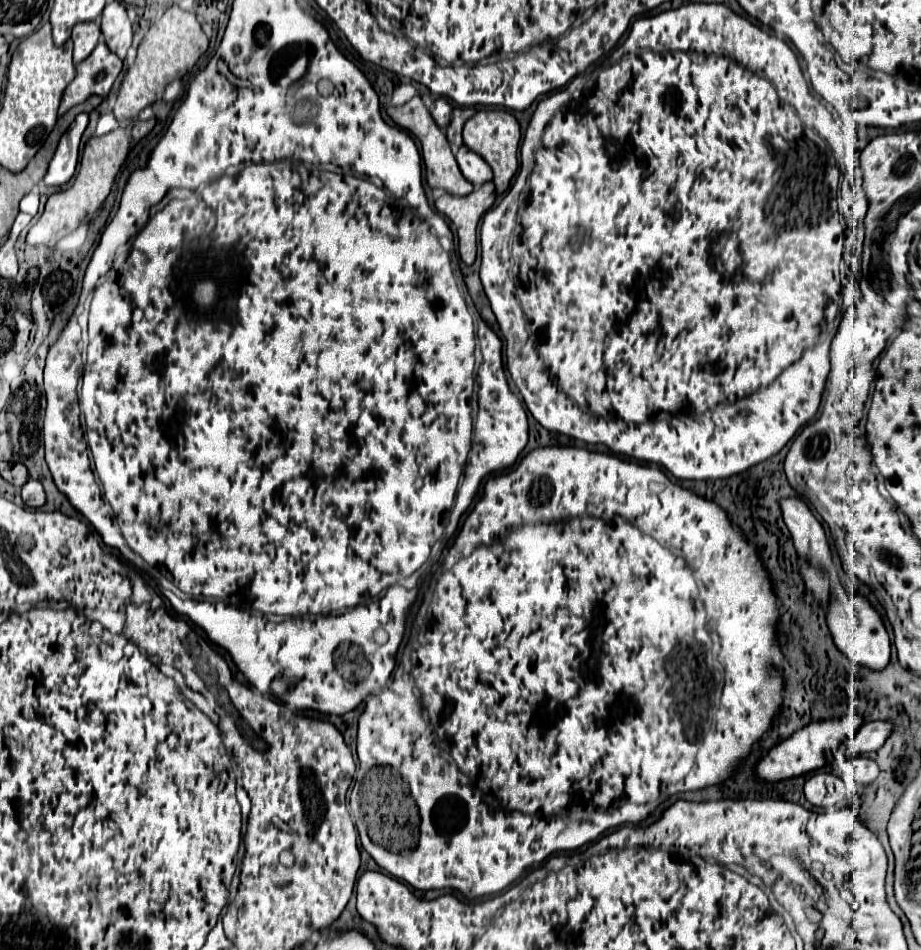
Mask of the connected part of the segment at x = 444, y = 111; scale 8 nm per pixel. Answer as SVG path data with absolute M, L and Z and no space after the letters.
M438 98L438 100L434 102L434 106L430 108L430 114L432 114L432 118L436 120L436 124L440 126L440 130L446 132L446 128L450 126L450 114L452 114L452 106L448 104L448 100Z

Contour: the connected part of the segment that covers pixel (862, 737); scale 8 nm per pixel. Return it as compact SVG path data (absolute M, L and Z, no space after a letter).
M864 722L854 734L854 738L848 744L838 748L838 754L844 754L848 758L856 754L872 754L884 744L890 730L892 730L892 724L888 722Z

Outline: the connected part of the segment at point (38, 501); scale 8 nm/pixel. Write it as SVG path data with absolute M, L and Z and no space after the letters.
M28 480L24 486L22 486L22 500L26 506L30 508L40 508L46 498L44 498L44 488L38 480Z

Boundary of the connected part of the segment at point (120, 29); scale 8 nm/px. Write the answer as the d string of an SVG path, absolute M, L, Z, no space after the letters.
M110 2L102 12L102 34L108 48L120 58L126 58L128 48L132 46L134 28L128 20L128 14L120 2Z

